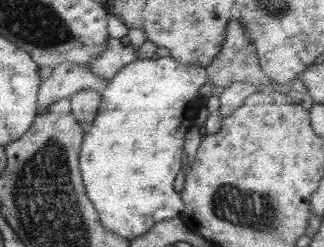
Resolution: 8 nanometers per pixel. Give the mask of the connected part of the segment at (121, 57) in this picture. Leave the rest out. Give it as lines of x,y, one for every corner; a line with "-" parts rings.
109,38
106,48
98,56
98,59
91,61
86,68
92,75
98,75
98,77
110,81
125,65
136,60
137,56
130,43
123,45
120,39

